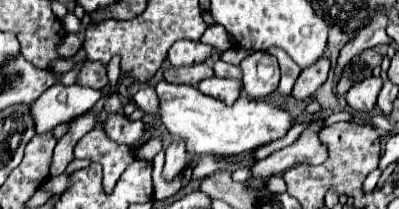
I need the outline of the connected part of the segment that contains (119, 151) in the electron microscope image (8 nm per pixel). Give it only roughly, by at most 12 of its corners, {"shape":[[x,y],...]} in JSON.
{"shape":[[100,125],[78,141],[74,157],[104,167],[112,193],[134,161],[128,147],[108,139]]}

